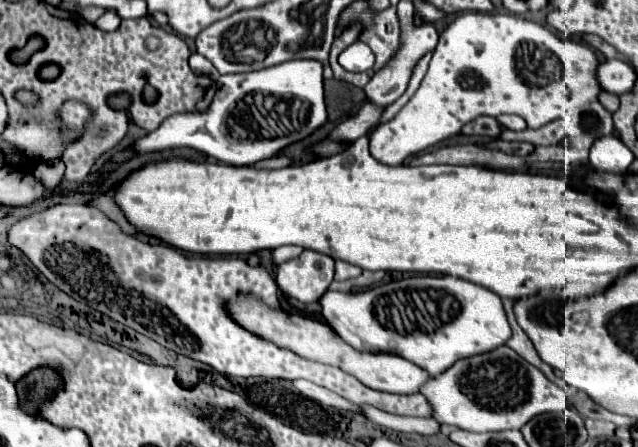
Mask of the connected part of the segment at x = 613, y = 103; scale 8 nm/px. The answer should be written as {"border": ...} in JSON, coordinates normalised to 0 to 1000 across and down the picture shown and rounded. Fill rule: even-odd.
{"border":[[[942,204],[937,221],[942,233],[958,253],[966,251],[970,242],[972,224],[969,213],[950,204]]]}

